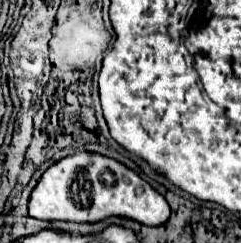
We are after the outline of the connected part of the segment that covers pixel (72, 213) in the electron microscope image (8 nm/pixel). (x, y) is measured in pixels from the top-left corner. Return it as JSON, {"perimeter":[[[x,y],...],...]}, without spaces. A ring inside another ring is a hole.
{"perimeter":[[[75,154],[53,164],[29,200],[29,216],[49,222],[101,222],[111,216],[129,218],[145,226],[161,226],[167,222],[171,210],[161,194],[157,194],[145,180],[125,168],[113,158],[101,154]]]}

